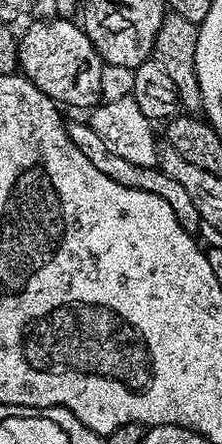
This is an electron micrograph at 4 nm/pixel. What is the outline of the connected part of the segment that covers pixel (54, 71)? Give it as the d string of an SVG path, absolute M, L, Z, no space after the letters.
M54 16L51 22L34 22L23 34L21 31L18 64L28 81L56 104L93 108L103 101L101 70L104 63L77 21Z

